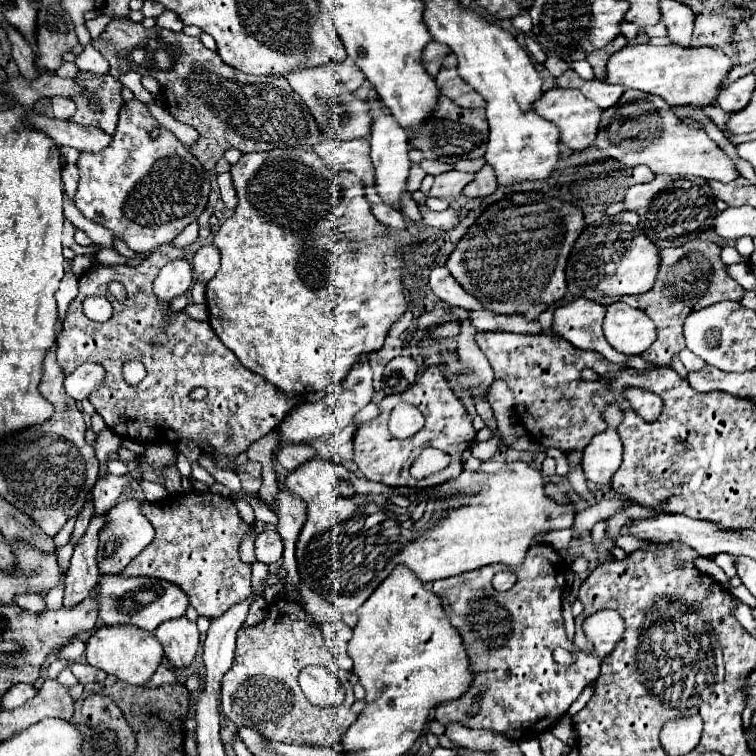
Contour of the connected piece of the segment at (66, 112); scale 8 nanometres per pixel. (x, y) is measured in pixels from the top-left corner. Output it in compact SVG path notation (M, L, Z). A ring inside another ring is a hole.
M54 96L54 98L50 98L50 102L52 102L52 112L54 112L56 118L68 120L74 114L74 110L76 110L76 106L74 106L74 102L70 98Z

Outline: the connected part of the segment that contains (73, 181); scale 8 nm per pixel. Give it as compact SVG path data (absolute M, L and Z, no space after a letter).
M66 164L64 170L62 170L62 180L64 180L64 188L66 188L66 194L72 198L74 192L76 192L76 186L78 186L78 166L76 164Z

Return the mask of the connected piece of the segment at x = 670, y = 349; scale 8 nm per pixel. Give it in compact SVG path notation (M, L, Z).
M696 238L678 248L662 250L662 264L658 270L656 284L652 286L652 290L638 296L640 310L644 310L650 318L654 318L658 326L658 338L642 354L642 358L656 366L666 366L672 360L672 356L676 356L680 350L686 348L682 324L690 312L722 300L740 300L742 294L744 288L726 274L726 266L720 260L720 248L714 242Z

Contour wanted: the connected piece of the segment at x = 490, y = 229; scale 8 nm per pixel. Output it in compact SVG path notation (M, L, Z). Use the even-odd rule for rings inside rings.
M514 194L512 198L500 200L496 204L506 204L506 208L494 210L488 208L476 224L468 230L468 234L458 242L456 250L450 254L446 268L450 274L464 286L466 292L474 294L486 310L498 314L520 314L528 320L538 318L548 306L566 294L566 278L564 268L568 254L584 228L584 214L580 208L564 204L558 198L550 198L546 194Z

